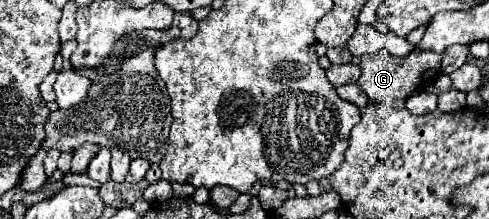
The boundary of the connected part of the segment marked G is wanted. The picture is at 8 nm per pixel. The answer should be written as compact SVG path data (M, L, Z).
M381 49L379 53L361 57L359 67L361 67L363 75L357 83L369 95L371 101L381 101L381 103L391 103L395 99L405 101L411 93L415 93L417 89L423 89L425 85L429 85L433 81L435 75L439 75L441 59L443 59L443 53L427 53L427 51L413 49L411 53L407 53L403 57L395 57L387 49Z

